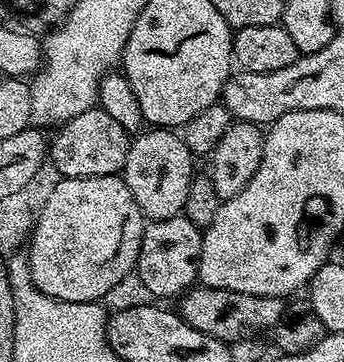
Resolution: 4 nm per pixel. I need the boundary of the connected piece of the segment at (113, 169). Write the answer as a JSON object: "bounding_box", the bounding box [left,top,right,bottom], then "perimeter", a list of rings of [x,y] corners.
{"bounding_box":[49,107,129,178],"perimeter":[[[98,107],[85,111],[58,126],[59,133],[49,145],[49,161],[55,164],[60,178],[100,177],[110,173],[118,174],[125,163],[129,135],[105,111]]]}

